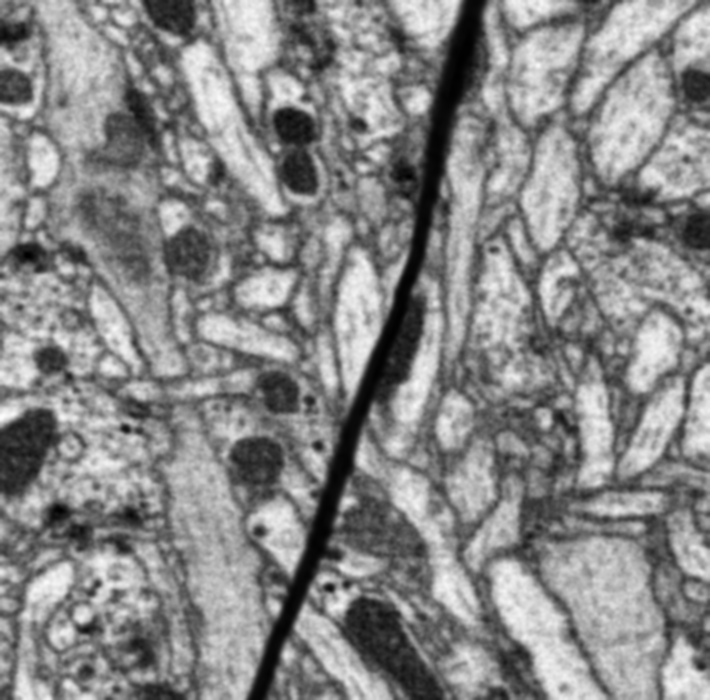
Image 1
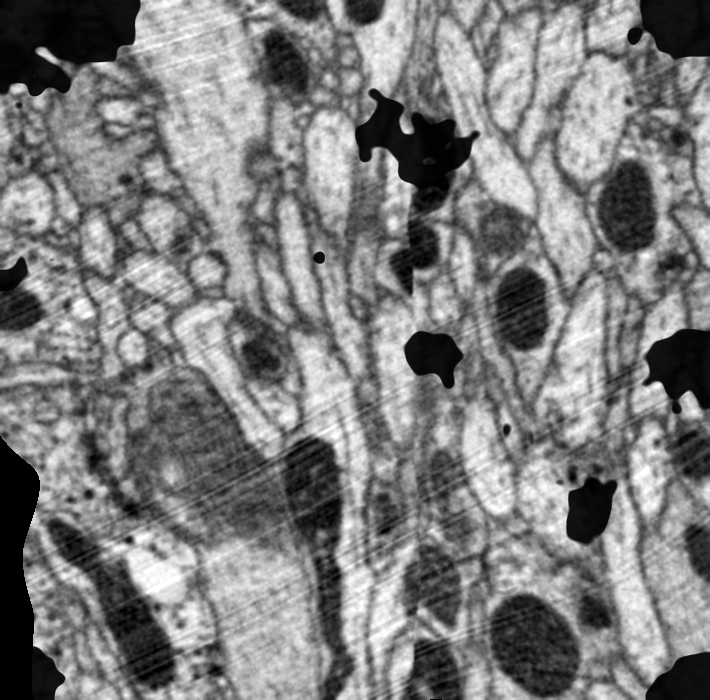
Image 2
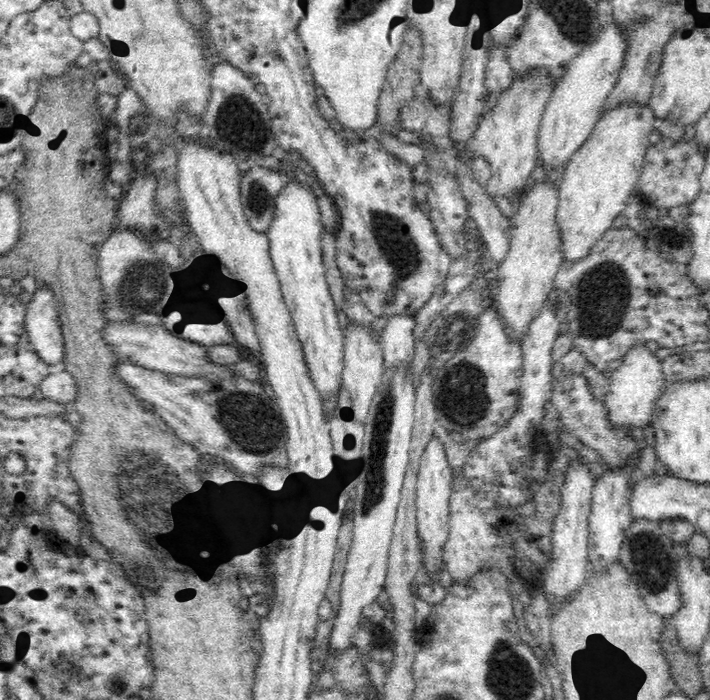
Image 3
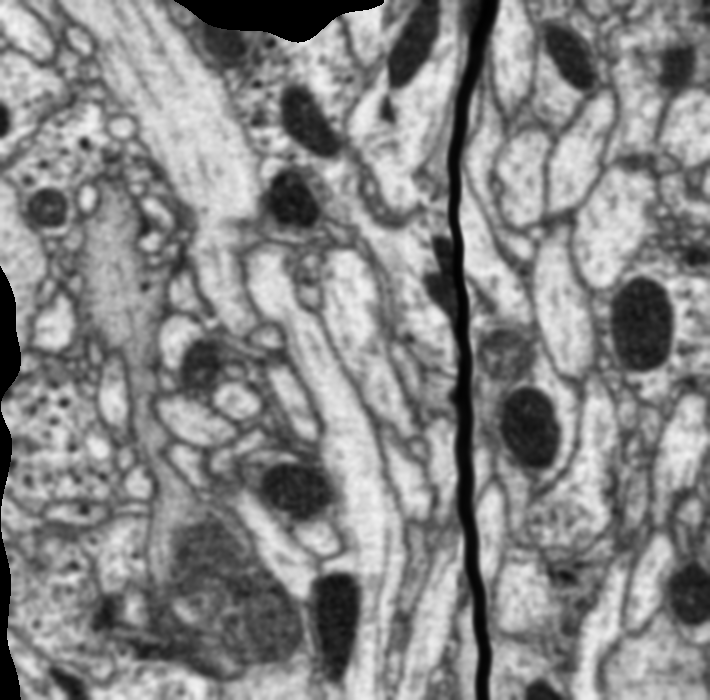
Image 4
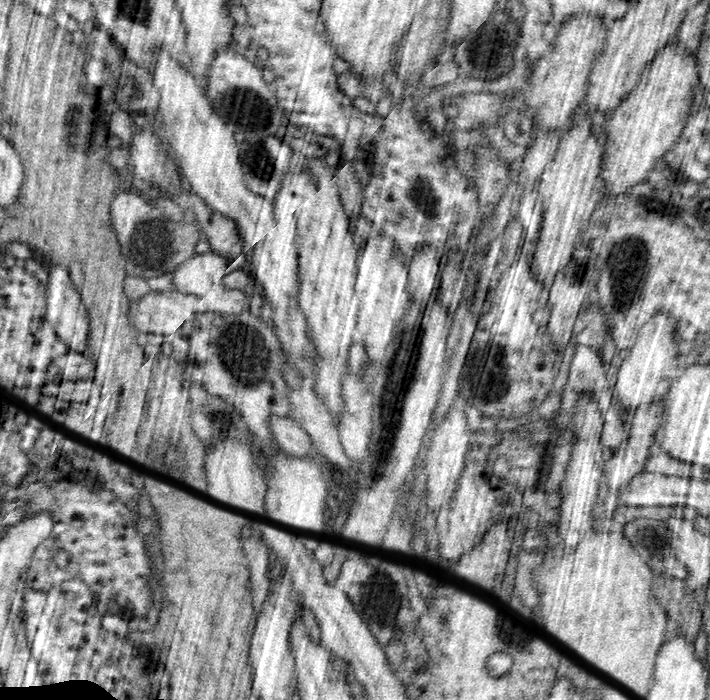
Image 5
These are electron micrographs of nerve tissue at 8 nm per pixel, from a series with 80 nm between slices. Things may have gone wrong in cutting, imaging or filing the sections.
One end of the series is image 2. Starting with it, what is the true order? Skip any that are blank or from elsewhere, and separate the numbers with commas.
2, 4, 3, 5, 1

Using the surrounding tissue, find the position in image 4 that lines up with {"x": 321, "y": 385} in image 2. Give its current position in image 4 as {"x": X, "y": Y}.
{"x": 363, "y": 514}

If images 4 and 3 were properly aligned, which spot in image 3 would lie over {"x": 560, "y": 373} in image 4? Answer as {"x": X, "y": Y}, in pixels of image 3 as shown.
{"x": 504, "y": 350}

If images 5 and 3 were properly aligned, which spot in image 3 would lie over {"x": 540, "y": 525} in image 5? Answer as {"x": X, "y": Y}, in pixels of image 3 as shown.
{"x": 537, "y": 534}

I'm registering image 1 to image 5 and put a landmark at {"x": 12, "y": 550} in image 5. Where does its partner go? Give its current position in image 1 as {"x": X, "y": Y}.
{"x": 30, "y": 606}

